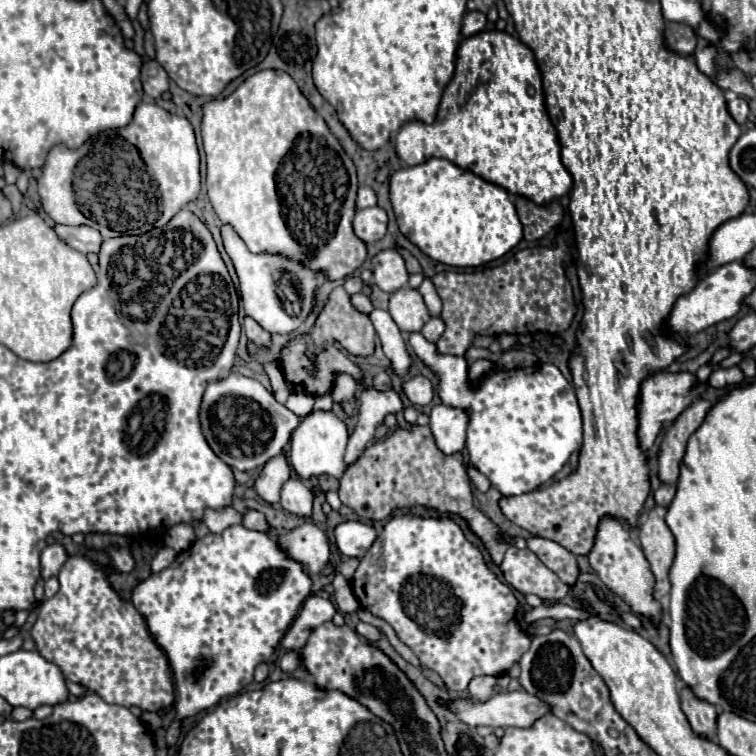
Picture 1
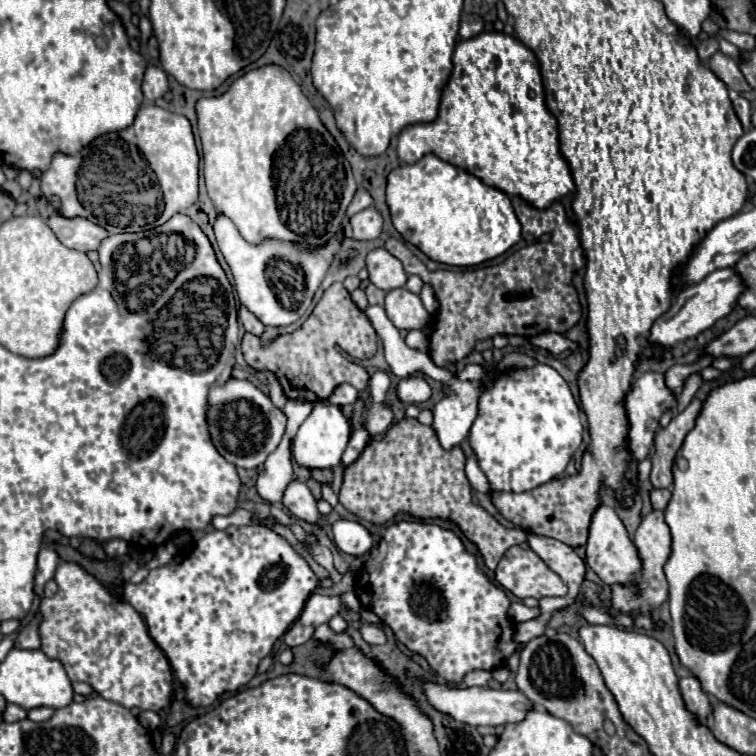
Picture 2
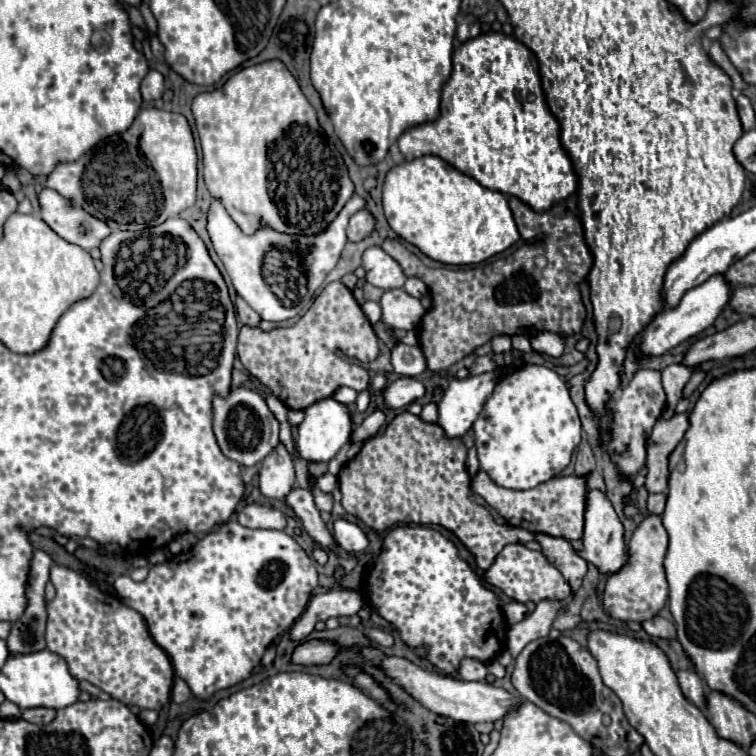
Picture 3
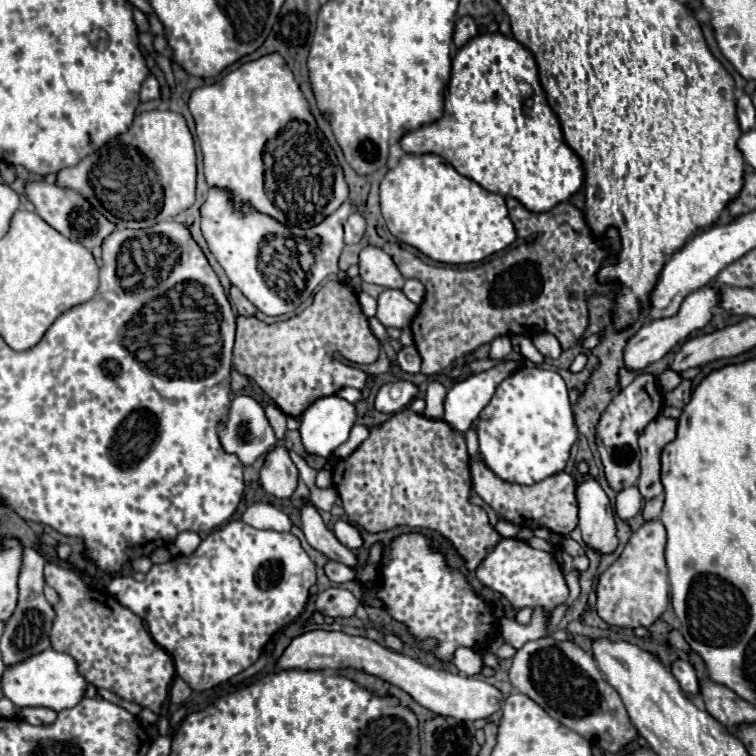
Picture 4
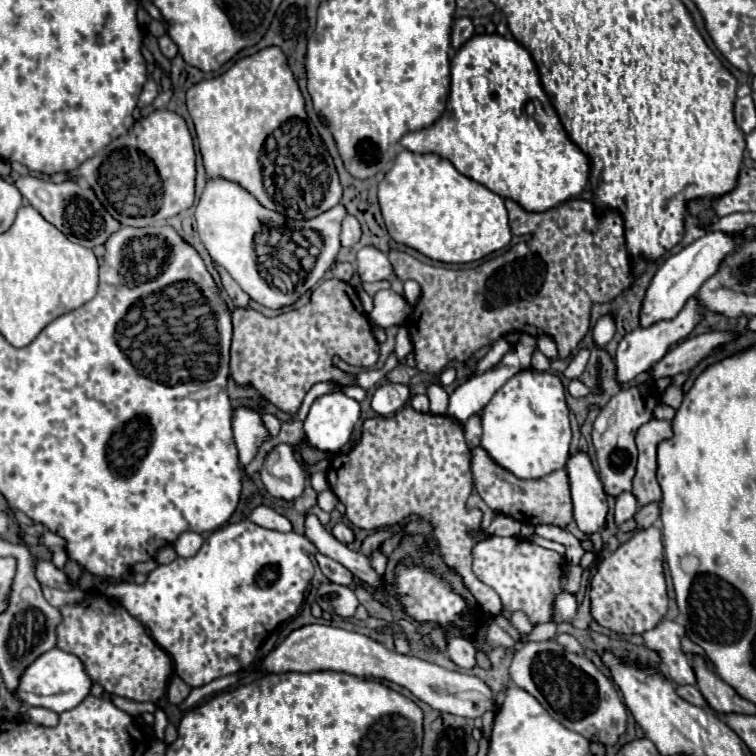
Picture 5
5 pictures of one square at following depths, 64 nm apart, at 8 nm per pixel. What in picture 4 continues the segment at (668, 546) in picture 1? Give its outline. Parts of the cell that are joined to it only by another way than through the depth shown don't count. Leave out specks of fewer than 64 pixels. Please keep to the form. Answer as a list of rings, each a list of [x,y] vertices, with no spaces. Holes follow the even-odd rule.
[[[660,520],[644,522],[636,530],[622,554],[598,576],[596,584],[596,612],[608,626],[620,628],[650,628],[660,620],[668,606],[668,572],[664,562],[666,530]]]

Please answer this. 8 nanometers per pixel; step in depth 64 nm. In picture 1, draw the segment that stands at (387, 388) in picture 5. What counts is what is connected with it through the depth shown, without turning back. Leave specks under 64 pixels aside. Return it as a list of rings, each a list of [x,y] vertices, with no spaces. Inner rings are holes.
[[[414,376],[410,380],[406,380],[402,384],[402,392],[406,394],[406,398],[416,404],[416,406],[424,406],[430,404],[432,400],[432,384],[428,378],[424,376]]]

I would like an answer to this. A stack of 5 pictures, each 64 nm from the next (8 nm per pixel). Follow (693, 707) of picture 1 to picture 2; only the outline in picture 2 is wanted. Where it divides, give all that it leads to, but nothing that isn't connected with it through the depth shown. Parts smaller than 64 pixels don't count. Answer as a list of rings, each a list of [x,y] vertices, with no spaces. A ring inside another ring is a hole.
[[[692,674],[682,676],[680,678],[680,692],[682,692],[682,698],[684,698],[688,710],[694,712],[700,722],[706,722],[708,714],[712,712],[712,702],[710,702],[708,694],[702,690],[698,678]]]

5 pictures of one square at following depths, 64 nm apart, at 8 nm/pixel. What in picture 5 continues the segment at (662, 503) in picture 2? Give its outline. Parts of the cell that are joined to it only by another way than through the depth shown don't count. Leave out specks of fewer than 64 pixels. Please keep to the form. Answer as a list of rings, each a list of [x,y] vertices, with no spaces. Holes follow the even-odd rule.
[[[648,504],[644,508],[640,508],[636,514],[634,514],[634,520],[636,520],[636,530],[644,530],[644,528],[650,528],[660,516],[660,510],[658,510],[658,504]]]

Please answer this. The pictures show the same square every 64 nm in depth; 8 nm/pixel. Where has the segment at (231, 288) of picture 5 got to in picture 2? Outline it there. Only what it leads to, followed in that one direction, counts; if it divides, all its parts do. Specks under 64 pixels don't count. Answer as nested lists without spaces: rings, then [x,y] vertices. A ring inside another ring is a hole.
[[[240,306],[240,310],[238,310],[238,320],[242,322],[242,326],[244,326],[248,332],[252,332],[252,334],[256,334],[256,336],[260,336],[260,334],[264,332],[264,324],[262,324],[246,306]]]

